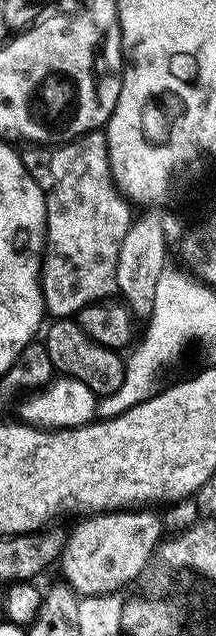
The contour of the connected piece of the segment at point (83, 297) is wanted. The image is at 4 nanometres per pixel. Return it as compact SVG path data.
M104 130L88 131L68 143L29 145L24 149L20 156L25 171L31 173L45 198L45 249L40 280L57 294L57 307L61 310L58 312L73 317L89 303L118 294L115 265L119 261L119 245L127 237L131 222L130 204L113 179Z

